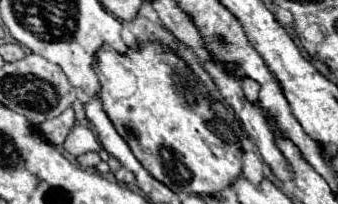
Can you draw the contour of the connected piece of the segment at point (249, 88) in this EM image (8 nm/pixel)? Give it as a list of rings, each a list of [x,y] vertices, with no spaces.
[[[244,77],[242,83],[242,89],[244,89],[244,95],[248,97],[248,101],[252,101],[256,105],[256,97],[260,93],[260,85],[256,85],[256,81],[248,81],[248,77]]]

